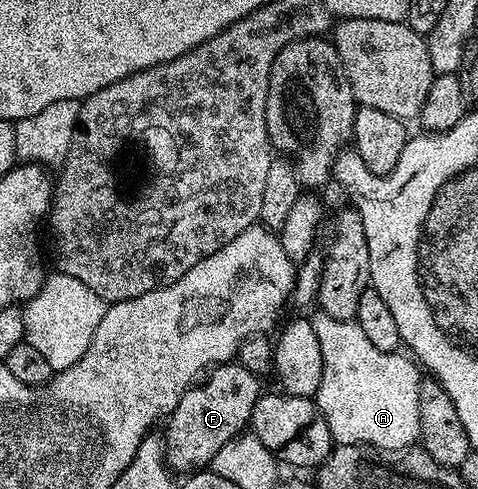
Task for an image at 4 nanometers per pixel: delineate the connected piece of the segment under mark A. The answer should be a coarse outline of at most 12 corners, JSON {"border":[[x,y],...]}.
{"border":[[355,319],[312,320],[337,445],[420,440],[421,369]]}

